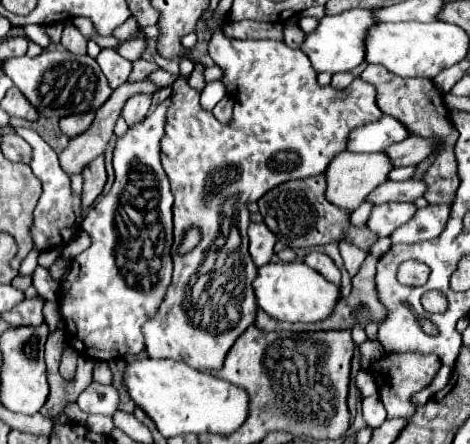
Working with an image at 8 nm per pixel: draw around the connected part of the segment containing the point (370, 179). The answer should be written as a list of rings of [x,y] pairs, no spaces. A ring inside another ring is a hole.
[[[341,152],[327,168],[327,200],[353,212],[359,208],[359,204],[379,186],[387,180],[389,172],[393,170],[393,164],[387,154],[357,154],[357,152]]]

